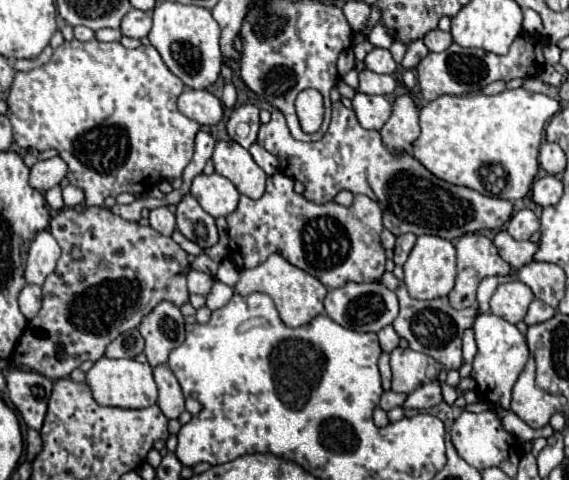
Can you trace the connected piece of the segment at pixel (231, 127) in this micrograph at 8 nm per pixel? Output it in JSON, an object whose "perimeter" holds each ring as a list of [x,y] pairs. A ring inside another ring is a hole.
{"perimeter":[[[243,104],[243,106],[237,106],[237,108],[231,112],[229,122],[227,122],[227,132],[229,132],[229,136],[231,136],[235,142],[239,142],[243,148],[249,148],[249,146],[257,140],[257,130],[259,130],[259,126],[261,126],[261,122],[259,122],[259,108],[253,106],[253,104]],[[241,122],[249,124],[249,134],[247,134],[245,138],[237,136],[237,132],[235,132],[237,124],[241,124]]]}

